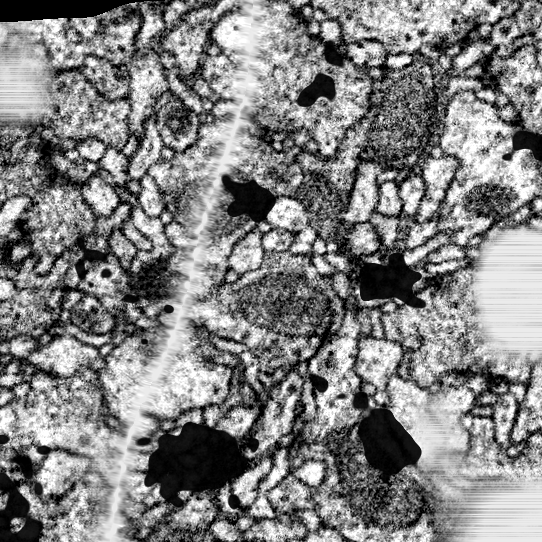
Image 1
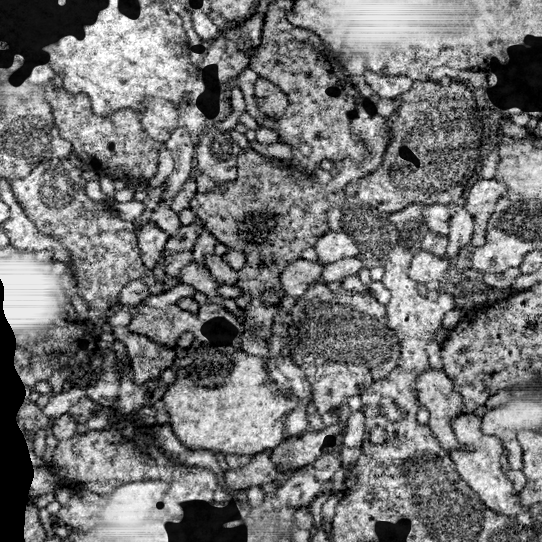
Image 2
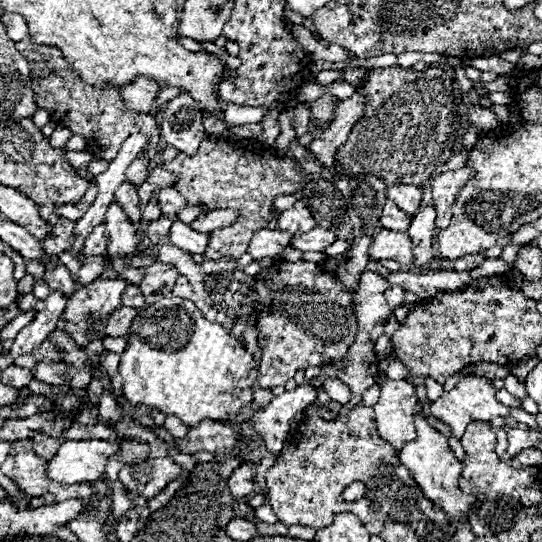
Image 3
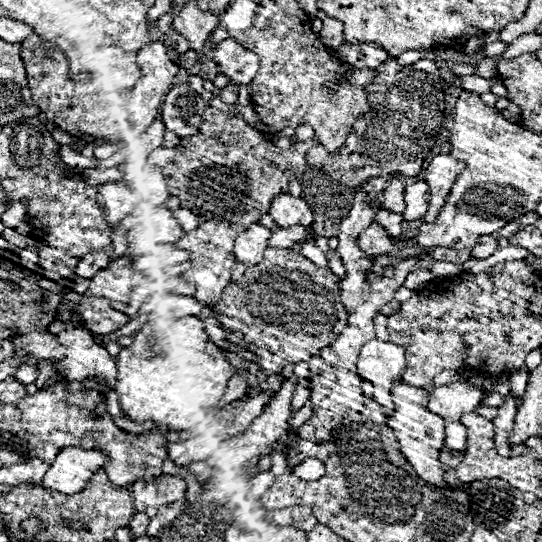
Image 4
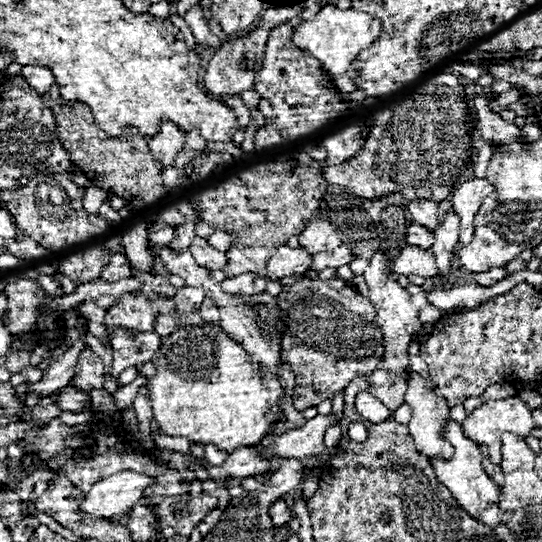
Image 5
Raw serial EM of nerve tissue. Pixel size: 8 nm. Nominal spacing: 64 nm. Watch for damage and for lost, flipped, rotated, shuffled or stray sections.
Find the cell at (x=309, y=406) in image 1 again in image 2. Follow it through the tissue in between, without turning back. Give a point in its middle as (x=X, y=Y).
(x=350, y=456)

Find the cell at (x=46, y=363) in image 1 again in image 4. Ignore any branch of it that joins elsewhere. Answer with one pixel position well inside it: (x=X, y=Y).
(x=84, y=357)

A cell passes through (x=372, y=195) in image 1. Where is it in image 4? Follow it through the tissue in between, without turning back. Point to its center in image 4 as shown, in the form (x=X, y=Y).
(x=369, y=494)

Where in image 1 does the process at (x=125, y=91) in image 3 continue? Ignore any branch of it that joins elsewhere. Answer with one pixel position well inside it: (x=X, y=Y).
(x=114, y=82)

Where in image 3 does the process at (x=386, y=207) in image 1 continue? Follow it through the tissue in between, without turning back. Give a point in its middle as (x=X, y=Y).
(x=408, y=198)

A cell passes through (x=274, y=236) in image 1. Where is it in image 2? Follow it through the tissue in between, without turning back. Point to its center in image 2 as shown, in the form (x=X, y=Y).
(x=348, y=267)

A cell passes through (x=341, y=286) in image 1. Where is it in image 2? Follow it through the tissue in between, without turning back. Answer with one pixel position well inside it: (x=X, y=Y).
(x=381, y=293)

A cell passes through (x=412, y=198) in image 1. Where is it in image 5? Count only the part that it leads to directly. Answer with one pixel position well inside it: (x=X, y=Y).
(x=446, y=238)

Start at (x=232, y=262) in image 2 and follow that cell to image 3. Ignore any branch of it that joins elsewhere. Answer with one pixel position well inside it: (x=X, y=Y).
(x=216, y=220)

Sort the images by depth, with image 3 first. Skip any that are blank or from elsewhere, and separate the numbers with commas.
3, 5, 2, 4, 1

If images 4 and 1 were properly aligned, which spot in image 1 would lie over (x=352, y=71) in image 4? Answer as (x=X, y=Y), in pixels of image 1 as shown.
(x=347, y=73)

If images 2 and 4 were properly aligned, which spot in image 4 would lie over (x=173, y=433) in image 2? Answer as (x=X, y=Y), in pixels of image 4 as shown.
(x=123, y=403)

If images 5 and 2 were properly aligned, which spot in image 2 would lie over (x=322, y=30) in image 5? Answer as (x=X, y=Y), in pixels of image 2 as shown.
(x=316, y=5)

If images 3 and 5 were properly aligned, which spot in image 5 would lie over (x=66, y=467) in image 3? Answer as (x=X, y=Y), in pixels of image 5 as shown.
(x=105, y=502)

